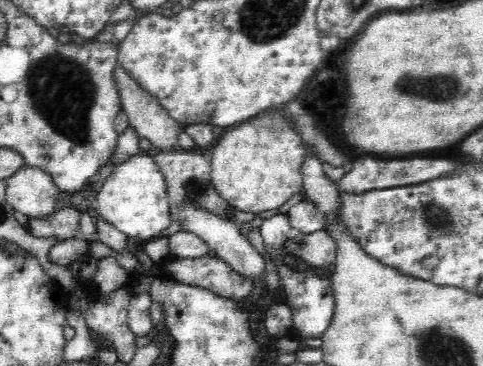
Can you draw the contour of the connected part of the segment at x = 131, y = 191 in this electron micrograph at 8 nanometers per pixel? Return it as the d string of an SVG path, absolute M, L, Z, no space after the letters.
M145 153L132 155L127 161L115 166L97 195L98 215L128 237L152 240L165 231L172 221L170 199L163 173L153 156Z

